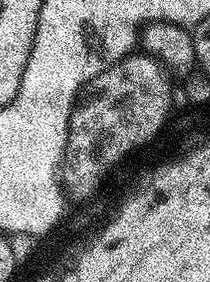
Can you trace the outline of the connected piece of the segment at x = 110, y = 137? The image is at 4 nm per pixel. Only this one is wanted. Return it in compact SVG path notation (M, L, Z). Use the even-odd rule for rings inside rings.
M132 53L120 63L110 64L106 71L89 84L91 99L84 98L72 111L67 130L67 154L63 173L67 181L66 190L72 196L75 194L79 199L90 200L95 195L93 193L98 189L99 182L111 169L113 171L118 168L119 164L128 158L130 151L138 152L146 148L159 135L157 133L162 129L163 122L171 115L171 83L167 80L167 75L169 76L168 68L158 59L152 59L146 53Z

